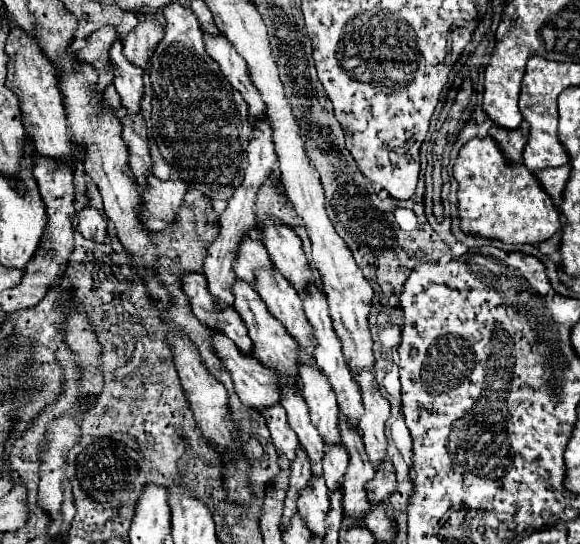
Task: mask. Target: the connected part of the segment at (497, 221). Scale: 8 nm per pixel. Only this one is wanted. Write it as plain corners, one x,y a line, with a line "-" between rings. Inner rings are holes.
490,137
470,139
452,169
458,181
458,217
464,233
504,243
542,243
560,229
560,213
538,179
522,163
506,163

